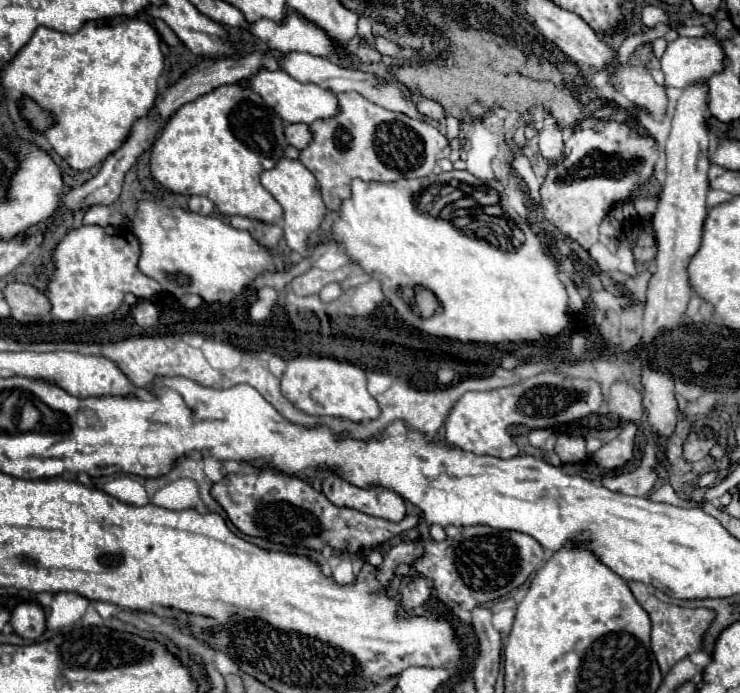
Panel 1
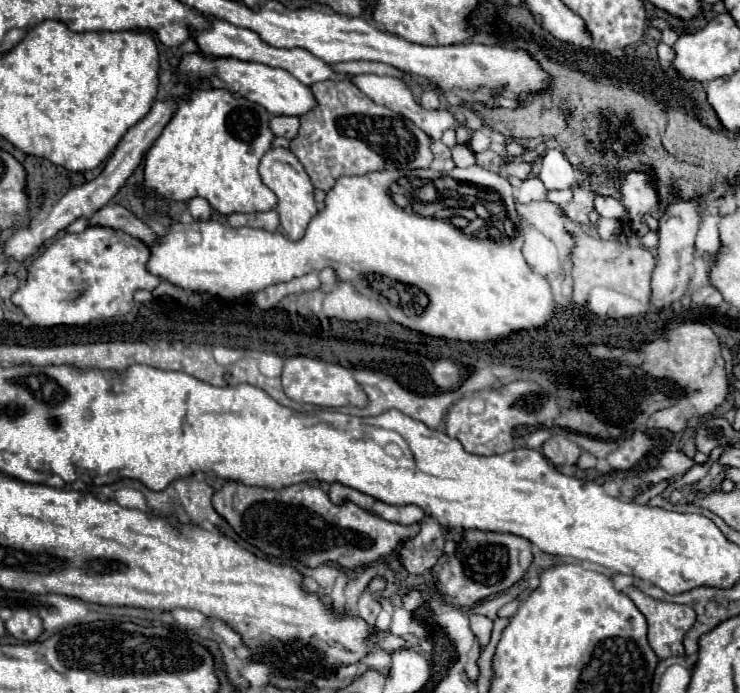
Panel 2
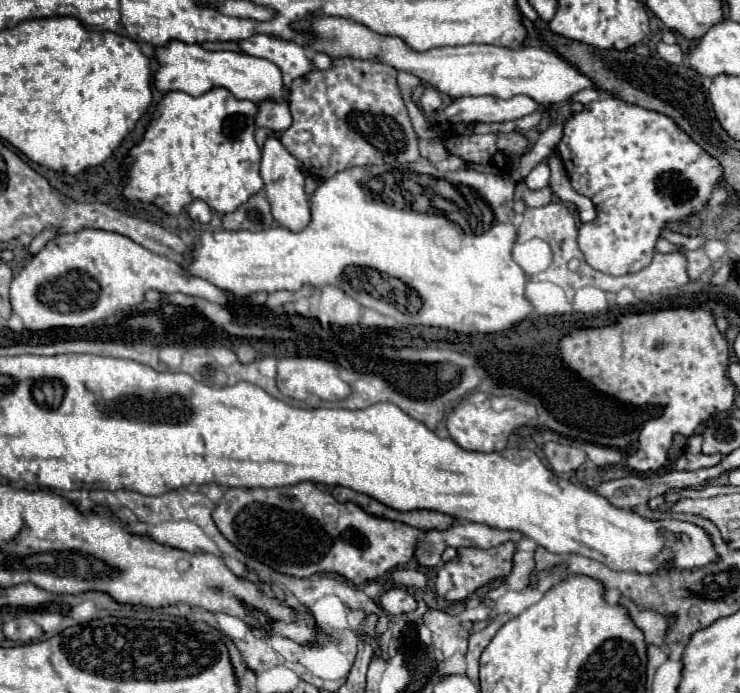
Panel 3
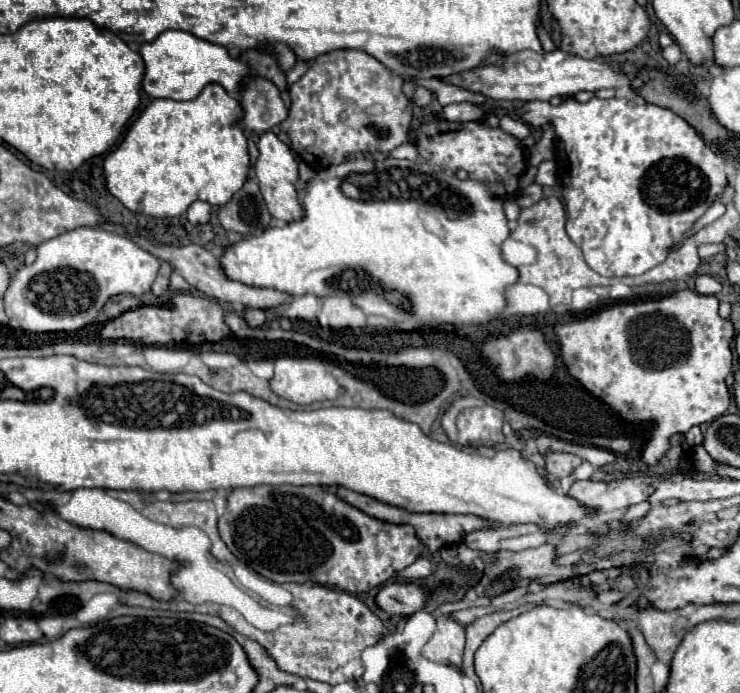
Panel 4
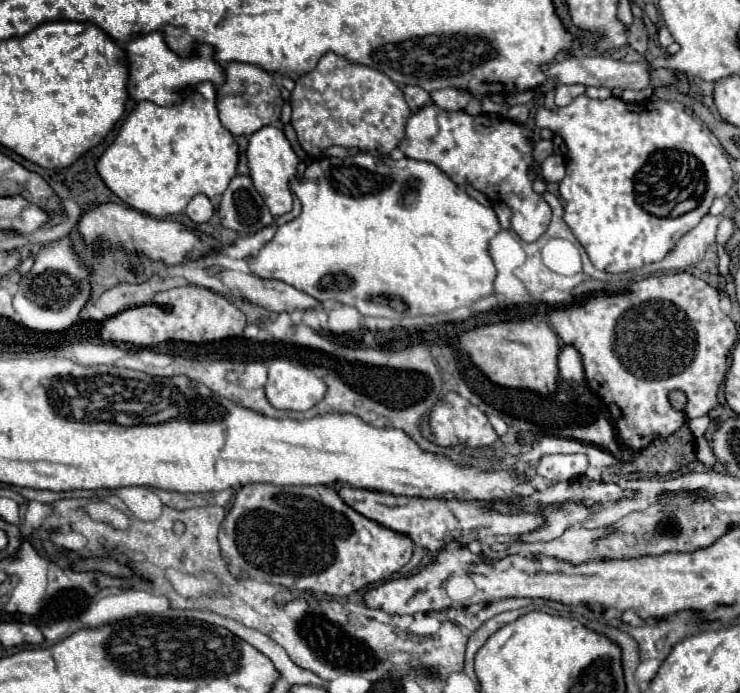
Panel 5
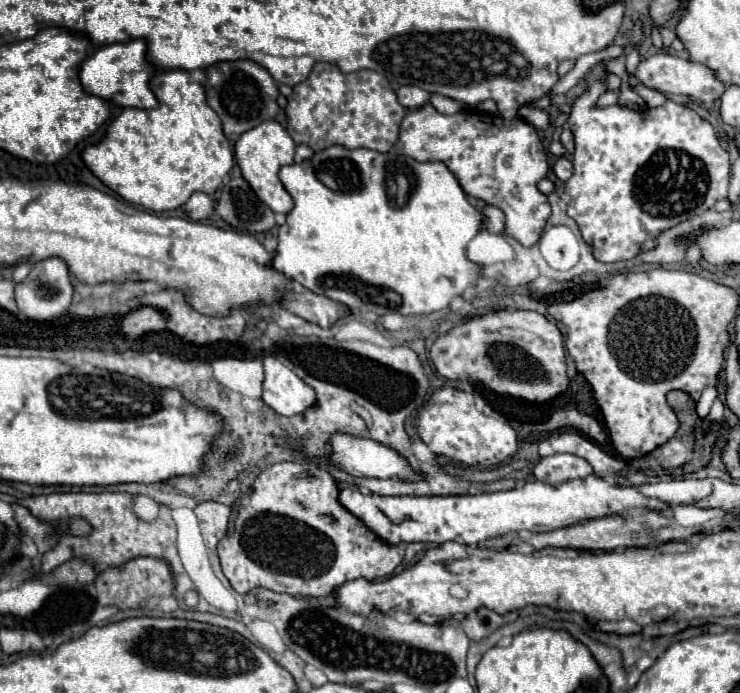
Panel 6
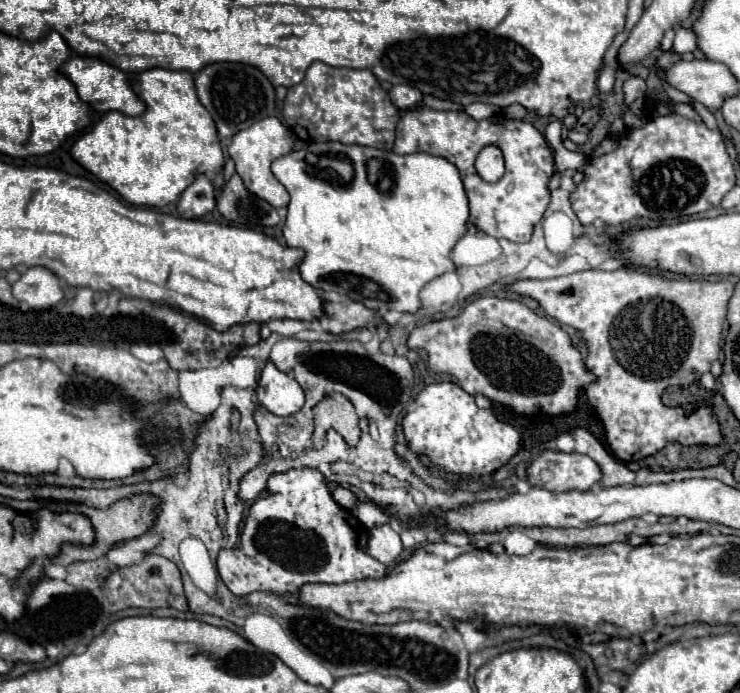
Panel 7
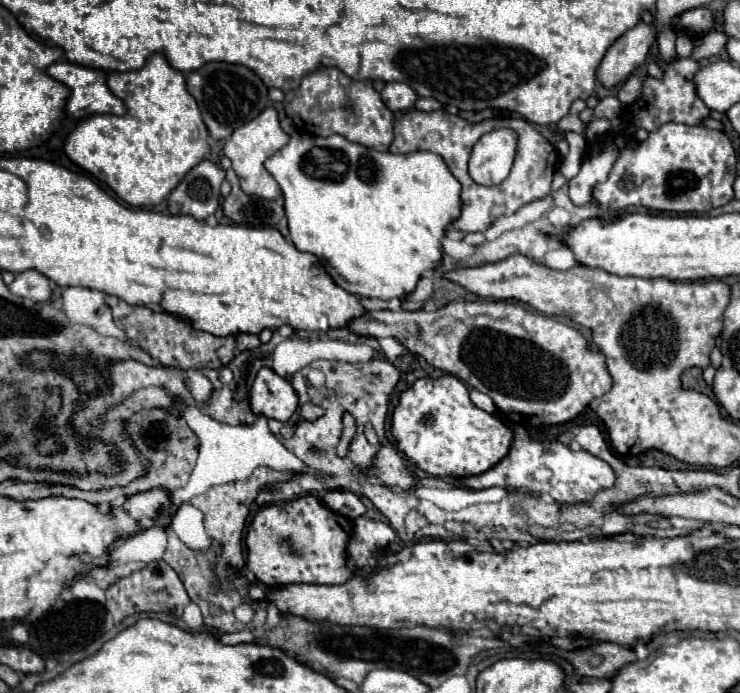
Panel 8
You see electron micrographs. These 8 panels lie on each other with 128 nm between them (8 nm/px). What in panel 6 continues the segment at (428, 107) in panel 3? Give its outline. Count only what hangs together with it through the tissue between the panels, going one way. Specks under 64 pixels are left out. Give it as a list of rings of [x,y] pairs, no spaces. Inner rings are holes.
[[[400,86],[396,96],[398,96],[398,102],[404,108],[410,108],[410,110],[420,108],[422,104],[426,104],[430,100],[430,94],[424,92],[422,88],[418,88],[418,86]]]

